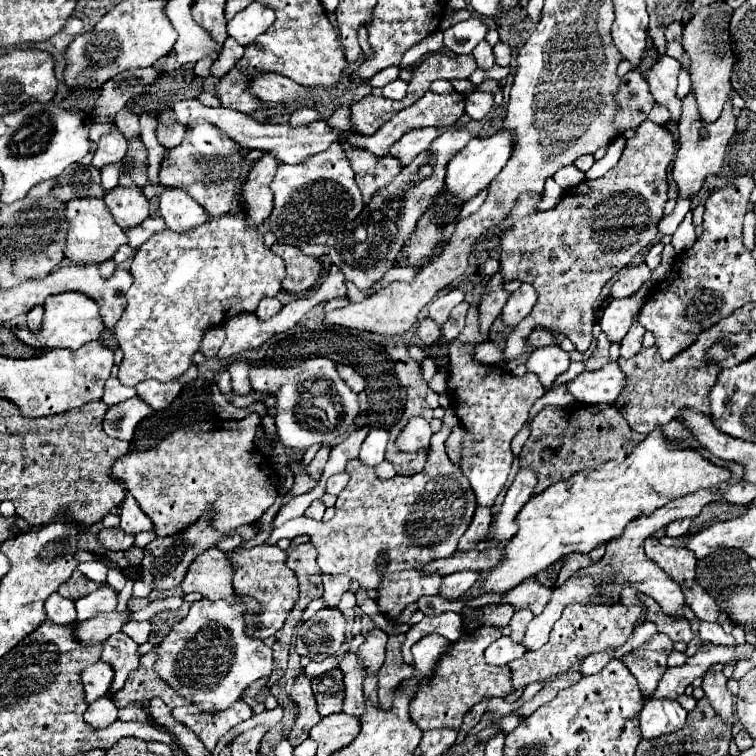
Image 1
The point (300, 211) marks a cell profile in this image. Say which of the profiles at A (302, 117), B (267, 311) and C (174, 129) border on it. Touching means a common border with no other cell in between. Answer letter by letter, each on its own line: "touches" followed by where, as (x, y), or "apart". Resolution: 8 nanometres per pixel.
A: apart
B: apart
C: apart

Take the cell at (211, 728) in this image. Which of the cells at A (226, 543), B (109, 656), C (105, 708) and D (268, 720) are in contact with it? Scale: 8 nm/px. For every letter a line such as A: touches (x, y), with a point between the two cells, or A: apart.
A: apart
B: apart
C: apart
D: touches (242, 721)

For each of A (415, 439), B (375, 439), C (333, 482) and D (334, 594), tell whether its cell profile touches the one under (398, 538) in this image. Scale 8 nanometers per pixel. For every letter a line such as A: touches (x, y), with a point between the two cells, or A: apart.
A: touches (430, 442)
B: touches (365, 463)
C: touches (347, 483)
D: touches (337, 576)

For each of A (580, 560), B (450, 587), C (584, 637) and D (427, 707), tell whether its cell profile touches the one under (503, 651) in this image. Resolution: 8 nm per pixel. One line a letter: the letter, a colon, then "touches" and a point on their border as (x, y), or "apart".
A: apart
B: apart
C: touches (516, 657)
D: touches (484, 653)

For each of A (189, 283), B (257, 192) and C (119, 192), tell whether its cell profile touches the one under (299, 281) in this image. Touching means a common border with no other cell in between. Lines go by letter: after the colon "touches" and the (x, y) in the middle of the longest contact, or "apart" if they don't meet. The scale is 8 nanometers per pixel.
A: touches (283, 263)
B: apart
C: apart

